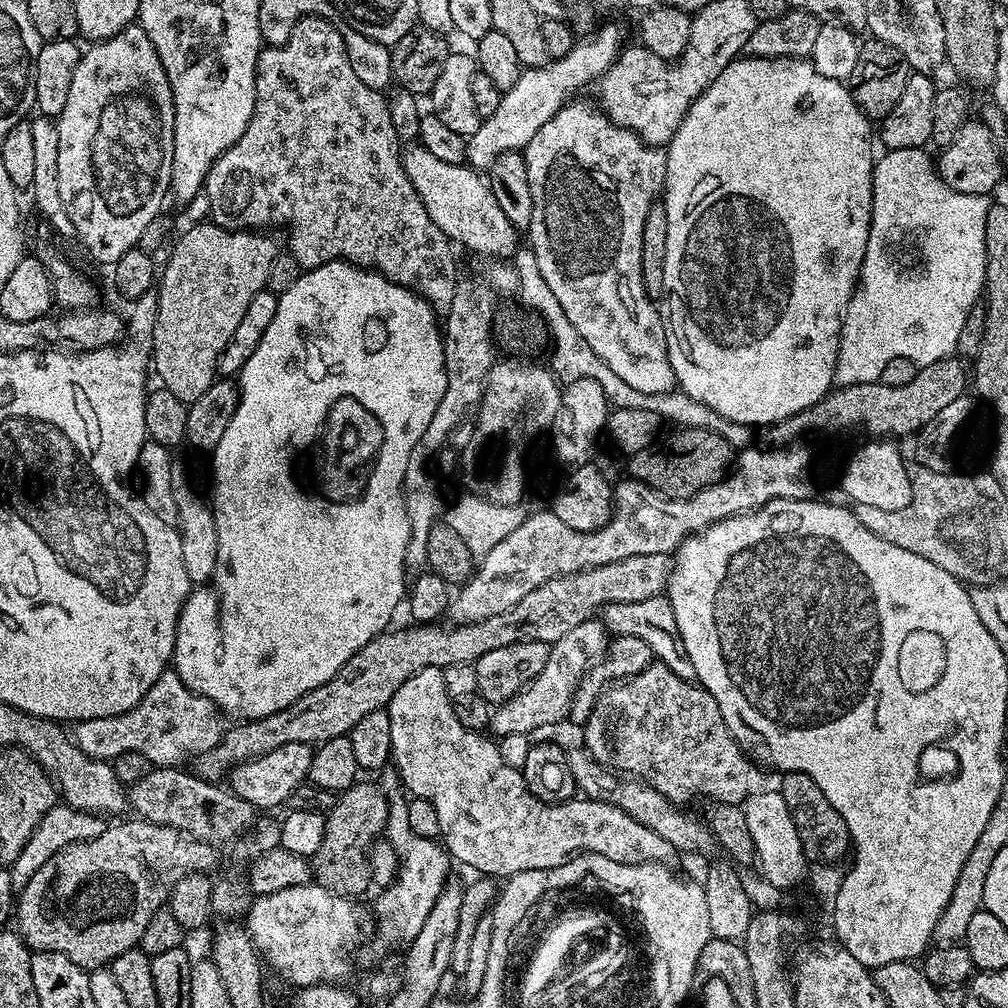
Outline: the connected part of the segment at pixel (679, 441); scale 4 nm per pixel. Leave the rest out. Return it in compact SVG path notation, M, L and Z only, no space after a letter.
M677 427L672 431L651 450L630 457L627 462L632 471L629 472L631 479L646 481L655 492L661 492L669 500L684 500L728 475L734 464L734 449L722 434L701 428Z

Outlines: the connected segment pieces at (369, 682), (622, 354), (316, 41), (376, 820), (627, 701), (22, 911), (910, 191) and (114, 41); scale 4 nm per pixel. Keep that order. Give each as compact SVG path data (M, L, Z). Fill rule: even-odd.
M638 554L606 566L594 566L554 578L530 590L518 606L473 624L439 628L441 625L433 622L412 626L416 628L400 628L397 632L385 630L366 642L366 646L362 646L362 650L358 650L330 682L302 694L298 702L258 720L237 723L237 728L229 727L218 746L195 757L194 771L203 780L220 782L242 762L270 754L270 750L278 750L278 746L286 746L286 742L315 746L330 738L347 736L358 722L362 722L362 718L366 718L366 714L379 708L387 709L398 686L402 686L415 672L421 672L423 668L443 669L454 666L454 662L470 664L482 658L482 654L498 650L498 646L510 646L519 640L537 640L551 646L562 638L562 634L574 630L574 626L593 619L595 608L597 611L607 604L640 602L661 595L673 567L673 561L665 554Z
M572 103L559 108L522 150L533 199L527 243L538 258L546 286L597 358L606 362L626 386L634 386L642 394L673 391L677 383L668 357L665 317L657 305L657 309L652 305L653 297L642 282L642 226L646 226L646 210L663 193L668 157L629 128L618 126L599 107Z
M323 15L304 16L296 23L290 38L285 44L274 44L261 47L260 56L256 60L256 105L254 114L238 142L230 146L212 165L208 177L204 180L203 195L208 197L210 220L221 228L233 230L272 230L275 224L288 227L287 251L300 263L301 269L317 268L331 260L347 260L349 264L359 264L362 268L370 268L373 272L387 277L404 288L411 288L423 296L437 313L447 314L454 302L458 275L456 276L456 256L454 245L430 218L418 190L410 182L404 169L402 159L402 141L396 135L394 122L390 118L388 100L379 88L366 86L358 74L354 74L352 57L348 54L345 33L339 32Z
M357 782L340 793L340 801L326 813L326 830L322 846L311 857L312 875L321 884L339 896L357 898L370 888L368 852L388 823L388 796L379 783Z
M653 662L637 676L630 676L623 682L613 683L607 691L606 704L616 704L612 706L608 718L612 720L611 725L614 728L614 746L616 750L620 750L618 760L622 766L626 766L626 774L630 774L630 766L648 762L650 758L650 762L656 762L654 782L660 784L653 788L673 804L684 806L687 800L692 800L695 796L709 796L709 801L717 804L743 805L753 787L751 786L753 765L739 742L730 734L718 710L718 702L714 702L714 698L706 689L697 686L691 680L678 678L678 674L674 674L665 664ZM628 738L642 738L642 742L636 740L628 744Z
M131 819L121 824L109 823L102 834L66 846L19 889L14 928L32 952L64 952L79 968L103 969L111 965L118 954L126 954L126 950L139 945L142 930L146 930L156 911L167 905L174 886L182 877L189 872L208 874L213 871L217 852L213 845L170 826Z
M924 148L910 150L888 150L884 157L877 159L872 166L872 213L870 214L870 238L866 242L866 254L860 267L860 279L848 301L840 325L840 345L836 359L837 385L870 383L879 381L882 370L886 370L894 358L906 358L917 366L938 363L940 359L951 357L958 349L958 338L962 334L962 326L966 326L966 318L970 310L977 307L984 291L986 278L986 214L990 207L988 196L978 194L962 194L942 182L939 171L934 167L934 160L927 156Z
M133 22L105 40L95 41L92 48L81 55L78 66L74 70L74 78L70 82L70 95L62 114L55 117L58 126L58 194L64 203L66 214L70 214L70 222L76 231L75 239L84 243L84 248L100 264L115 264L126 250L137 247L141 243L144 231L156 220L164 199L169 199L172 186L172 163L174 162L174 102L170 82L166 78L166 70L158 58L158 50L154 50L154 42L146 34L139 23Z

